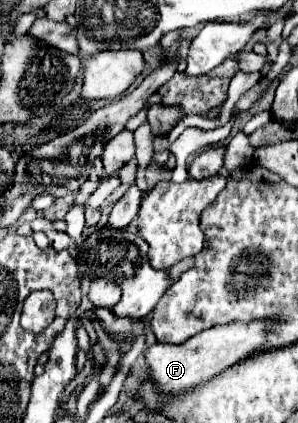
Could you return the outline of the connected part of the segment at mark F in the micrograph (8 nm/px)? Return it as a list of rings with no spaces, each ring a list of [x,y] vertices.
[[[227,323],[227,325],[215,325],[211,329],[205,329],[191,339],[187,339],[181,345],[167,345],[167,343],[155,343],[147,349],[147,375],[155,381],[155,385],[165,393],[181,393],[187,391],[223,369],[235,365],[237,361],[253,355],[255,351],[261,351],[263,347],[263,335],[267,335],[267,323]]]

